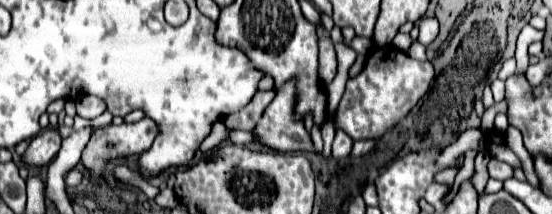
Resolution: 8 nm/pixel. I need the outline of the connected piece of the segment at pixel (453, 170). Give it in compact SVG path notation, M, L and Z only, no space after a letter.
M464 155L460 156L458 162L455 166L448 167L435 175L435 181L439 181L441 183L446 183L450 186L450 190L452 190L454 184L454 177L457 174L457 169L460 169L464 162Z

